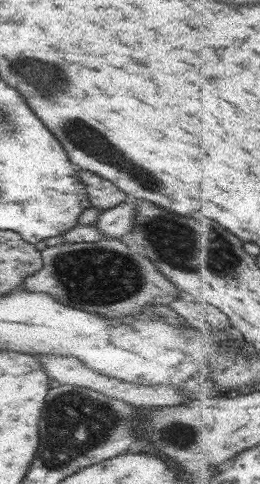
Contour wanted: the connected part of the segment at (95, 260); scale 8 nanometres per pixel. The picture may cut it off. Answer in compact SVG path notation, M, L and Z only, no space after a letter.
M104 237L98 242L61 243L46 247L41 251L41 257L42 268L27 276L22 284L26 290L52 294L66 302L66 306L102 316L136 316L146 306L173 303L180 293L143 252L134 252L120 239Z

